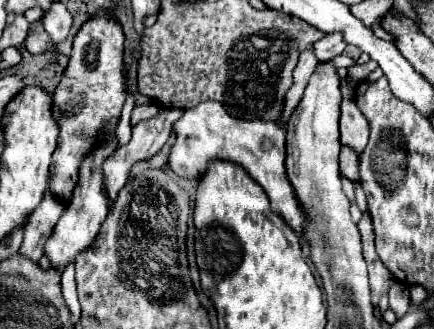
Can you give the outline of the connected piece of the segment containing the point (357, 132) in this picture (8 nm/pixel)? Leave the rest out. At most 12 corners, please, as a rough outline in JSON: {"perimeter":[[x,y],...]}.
{"perimeter":[[343,80],[341,144],[363,154],[369,124],[355,104],[355,88]]}

